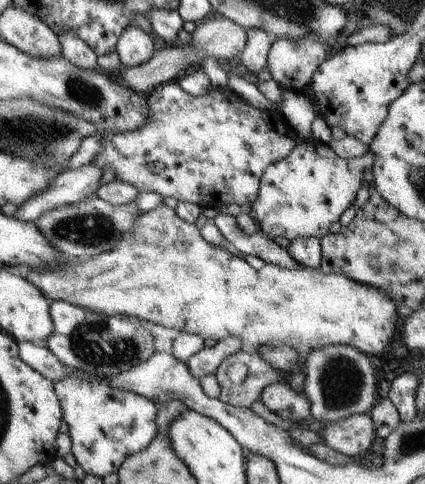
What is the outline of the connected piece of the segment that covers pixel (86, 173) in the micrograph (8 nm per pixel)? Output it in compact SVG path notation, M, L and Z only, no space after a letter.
M94 163L62 171L48 189L20 205L14 216L21 221L36 221L46 211L93 196L99 187L102 171Z

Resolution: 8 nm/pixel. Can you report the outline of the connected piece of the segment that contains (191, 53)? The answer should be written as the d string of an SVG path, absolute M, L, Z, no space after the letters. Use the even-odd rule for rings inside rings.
M213 13L197 24L191 36L189 44L159 44L154 56L147 63L125 68L121 74L117 75L117 79L133 91L149 95L150 89L174 80L182 70L188 71L192 64L202 67L202 60L206 56L212 56L216 60L232 60L234 56L240 56L247 41L247 30L229 18Z

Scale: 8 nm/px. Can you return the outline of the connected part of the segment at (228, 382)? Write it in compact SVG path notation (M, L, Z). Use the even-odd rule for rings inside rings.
M243 348L225 358L215 374L221 386L218 398L233 407L248 408L265 386L283 382L285 373L274 369L256 350Z

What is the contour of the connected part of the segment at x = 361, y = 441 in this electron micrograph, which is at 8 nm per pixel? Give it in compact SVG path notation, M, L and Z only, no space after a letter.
M370 414L354 415L340 422L324 424L325 430L319 433L324 444L346 456L363 456L376 442L377 430Z

